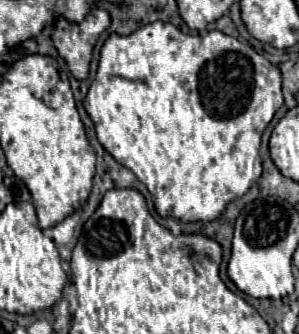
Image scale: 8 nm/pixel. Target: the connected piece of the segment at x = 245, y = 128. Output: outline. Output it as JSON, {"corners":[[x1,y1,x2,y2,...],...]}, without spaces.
{"corners":[[155,21,151,25,145,25,137,29,131,35,109,35,107,41,101,47,101,59,99,59,99,69,95,75,95,81,89,87,87,93,87,113,91,115,95,125,95,133,103,149,119,161,123,167,131,169,141,183,149,189,155,211,161,217,173,217,183,223,193,223,193,221,215,221,227,207,237,197,243,197,251,185,261,177,261,159,259,159,259,143,265,127,273,119,275,111,283,105,283,95,281,95,281,71,277,65,269,63,265,57,261,57,249,43,241,43,239,39,225,35,221,31,209,31,207,35,185,35,181,33,175,25]]}

